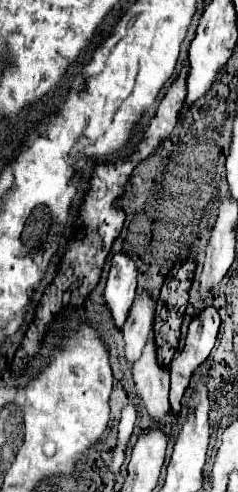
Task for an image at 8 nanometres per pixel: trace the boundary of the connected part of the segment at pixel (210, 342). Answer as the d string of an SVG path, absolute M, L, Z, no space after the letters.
M206 307L192 317L184 349L170 363L170 403L172 411L180 411L180 401L194 369L210 355L220 327L220 315L214 307Z

